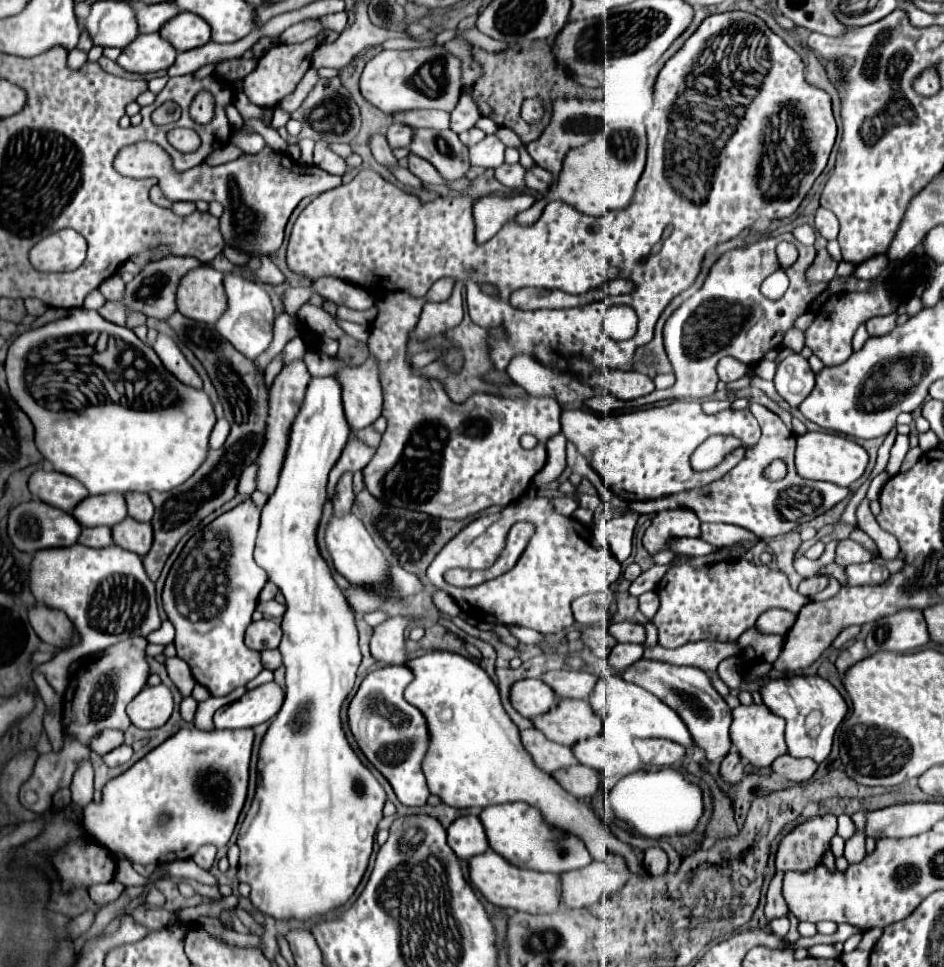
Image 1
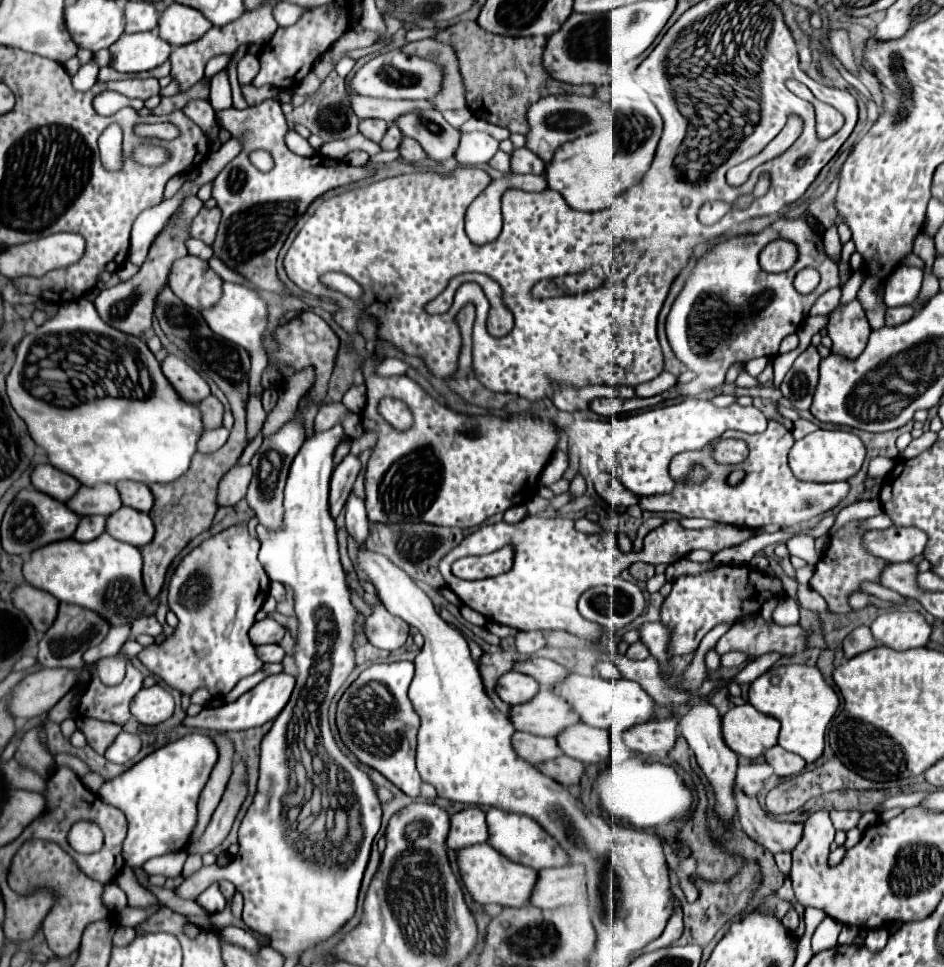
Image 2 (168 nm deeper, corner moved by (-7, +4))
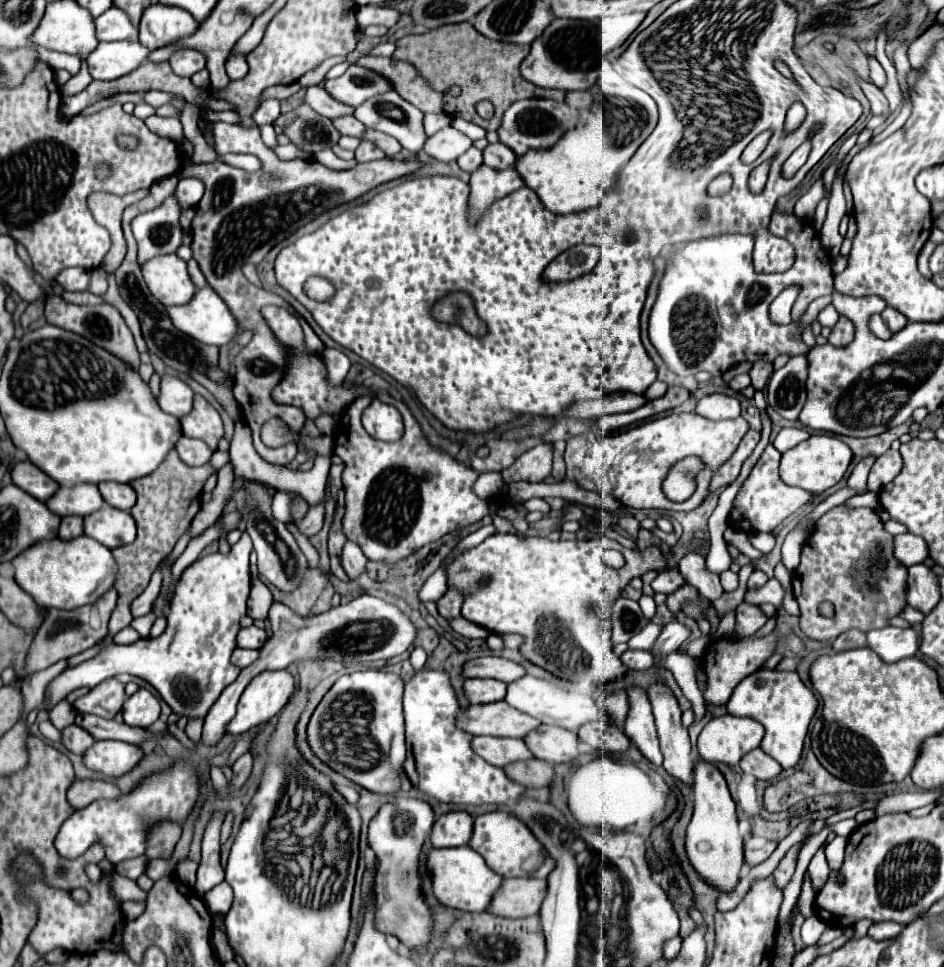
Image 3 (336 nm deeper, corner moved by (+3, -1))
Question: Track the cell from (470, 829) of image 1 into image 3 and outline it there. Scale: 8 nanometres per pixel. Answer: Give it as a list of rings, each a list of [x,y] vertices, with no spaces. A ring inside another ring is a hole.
[[[452,811],[440,815],[432,827],[432,845],[442,847],[462,847],[468,845],[474,831],[474,819],[466,811]]]

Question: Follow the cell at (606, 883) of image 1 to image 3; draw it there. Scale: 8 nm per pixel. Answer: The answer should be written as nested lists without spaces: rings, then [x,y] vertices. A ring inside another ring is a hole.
[[[528,877],[504,879],[488,911],[512,919],[530,917],[540,911],[546,893],[548,893],[546,879],[528,879]]]

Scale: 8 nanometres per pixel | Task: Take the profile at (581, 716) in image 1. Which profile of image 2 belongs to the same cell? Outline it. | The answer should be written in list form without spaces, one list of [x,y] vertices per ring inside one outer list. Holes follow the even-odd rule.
[[[542,688],[528,702],[516,704],[508,712],[508,720],[516,730],[534,736],[556,736],[566,726],[578,724],[580,718],[552,690]]]

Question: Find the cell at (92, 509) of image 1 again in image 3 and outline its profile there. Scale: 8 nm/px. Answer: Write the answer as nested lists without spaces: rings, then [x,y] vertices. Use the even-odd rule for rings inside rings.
[[[82,483],[78,487],[72,489],[58,489],[56,495],[52,495],[52,499],[46,501],[48,509],[60,517],[64,515],[90,515],[92,511],[98,511],[104,505],[104,499],[98,491],[96,485],[92,483]]]

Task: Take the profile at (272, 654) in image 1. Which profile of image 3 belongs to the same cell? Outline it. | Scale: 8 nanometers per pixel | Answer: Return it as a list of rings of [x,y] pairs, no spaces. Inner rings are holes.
[[[236,649],[232,655],[232,663],[238,665],[240,669],[244,669],[244,667],[252,665],[258,657],[260,657],[258,649]]]

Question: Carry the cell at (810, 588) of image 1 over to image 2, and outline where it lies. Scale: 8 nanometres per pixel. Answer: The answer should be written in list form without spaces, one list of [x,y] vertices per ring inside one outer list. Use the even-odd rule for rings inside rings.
[[[852,520],[844,526],[840,526],[832,536],[826,552],[822,554],[820,562],[814,568],[814,576],[810,578],[810,588],[816,590],[828,604],[828,610],[834,614],[850,614],[848,596],[854,592],[860,592],[862,582],[876,582],[880,584],[880,574],[884,570],[884,562],[878,556],[872,556],[864,546],[862,538],[866,534],[866,528],[862,528],[862,520]]]

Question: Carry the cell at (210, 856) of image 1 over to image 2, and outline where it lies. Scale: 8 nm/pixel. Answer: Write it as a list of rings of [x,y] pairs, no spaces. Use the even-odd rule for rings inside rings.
[[[242,760],[234,762],[234,770],[230,776],[230,782],[224,790],[224,796],[206,828],[206,832],[202,834],[202,838],[198,842],[194,842],[188,852],[198,852],[198,854],[206,854],[212,848],[216,848],[230,832],[232,822],[246,798],[248,792],[248,774],[246,774],[246,764]]]

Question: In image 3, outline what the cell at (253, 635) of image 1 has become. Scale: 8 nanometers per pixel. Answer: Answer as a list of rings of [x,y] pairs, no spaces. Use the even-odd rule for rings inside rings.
[[[252,625],[246,629],[240,629],[238,633],[238,647],[246,647],[246,649],[260,649],[266,643],[268,635],[264,629]]]

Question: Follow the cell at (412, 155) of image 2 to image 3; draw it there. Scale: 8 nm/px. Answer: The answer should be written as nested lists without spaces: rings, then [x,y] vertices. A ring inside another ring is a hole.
[[[366,129],[364,139],[370,139],[372,143],[376,143],[376,145],[386,153],[386,157],[394,157],[394,155],[402,149],[402,145],[400,145],[394,137],[390,137],[390,135],[386,135],[386,133],[380,133],[380,131]]]

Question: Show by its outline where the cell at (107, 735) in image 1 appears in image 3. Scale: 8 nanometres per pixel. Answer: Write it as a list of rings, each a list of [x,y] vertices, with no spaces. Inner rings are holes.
[[[78,725],[66,727],[62,731],[62,741],[64,741],[64,747],[68,751],[78,753],[78,755],[84,755],[84,751],[96,743],[96,739],[88,731],[84,731],[82,727],[78,727]]]

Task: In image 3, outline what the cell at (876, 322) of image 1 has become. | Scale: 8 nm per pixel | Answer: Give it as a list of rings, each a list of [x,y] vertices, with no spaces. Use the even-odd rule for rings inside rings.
[[[886,307],[886,309],[882,311],[882,319],[884,319],[884,323],[888,325],[888,329],[890,329],[892,333],[898,333],[898,331],[904,329],[906,323],[908,323],[908,319],[906,319],[900,311],[896,311],[894,307]]]

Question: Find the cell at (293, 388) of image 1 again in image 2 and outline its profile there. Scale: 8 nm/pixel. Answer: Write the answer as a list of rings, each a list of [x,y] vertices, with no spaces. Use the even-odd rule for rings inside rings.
[[[296,414],[294,422],[288,422],[274,436],[270,436],[266,442],[262,442],[260,450],[254,454],[254,458],[250,462],[254,476],[252,476],[252,482],[250,482],[248,492],[246,492],[246,502],[248,502],[250,510],[254,512],[254,516],[258,518],[258,522],[266,530],[282,530],[282,526],[284,526],[282,524],[282,516],[284,516],[282,492],[284,492],[290,464],[292,464],[294,456],[298,454],[304,438],[306,438],[306,434],[304,434],[304,426],[302,426],[302,418],[300,418],[300,414]]]

